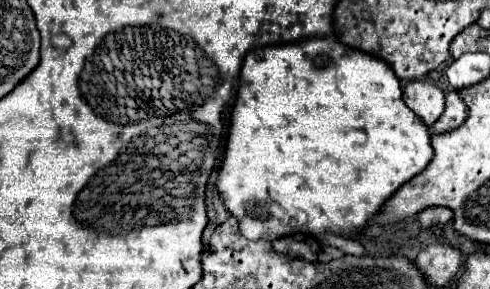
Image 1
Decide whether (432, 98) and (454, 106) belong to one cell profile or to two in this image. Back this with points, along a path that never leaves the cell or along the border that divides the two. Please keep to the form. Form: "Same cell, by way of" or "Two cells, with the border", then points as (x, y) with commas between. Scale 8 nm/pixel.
Two cells, with the border (430, 127), (443, 115), (445, 107), (445, 92)

